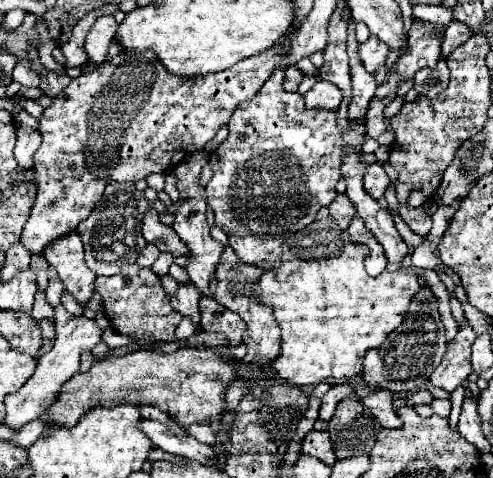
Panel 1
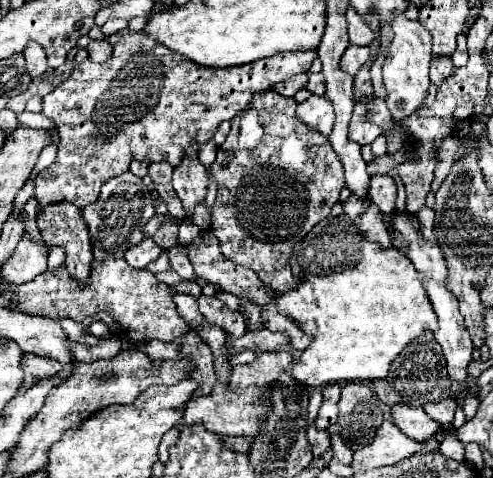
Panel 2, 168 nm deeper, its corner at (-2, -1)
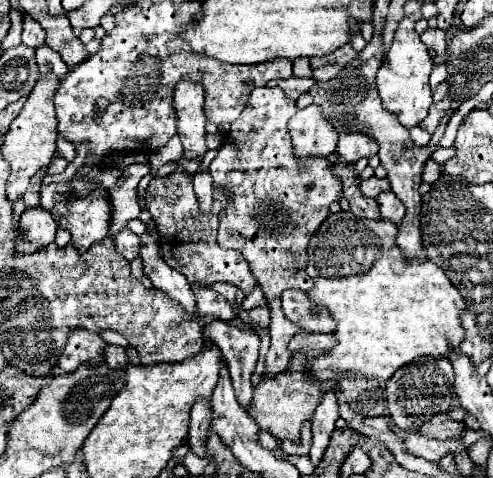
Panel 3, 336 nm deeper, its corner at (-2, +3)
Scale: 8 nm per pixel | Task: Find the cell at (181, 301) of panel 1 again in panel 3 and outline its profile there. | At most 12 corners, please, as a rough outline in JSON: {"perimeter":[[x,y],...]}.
{"perimeter":[[198,399],[191,409],[189,447],[205,459],[211,433],[210,400]]}

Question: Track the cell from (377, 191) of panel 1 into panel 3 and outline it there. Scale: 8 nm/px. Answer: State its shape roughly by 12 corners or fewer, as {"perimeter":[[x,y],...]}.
{"perimeter":[[393,191],[377,197],[381,219],[399,225],[403,203]]}

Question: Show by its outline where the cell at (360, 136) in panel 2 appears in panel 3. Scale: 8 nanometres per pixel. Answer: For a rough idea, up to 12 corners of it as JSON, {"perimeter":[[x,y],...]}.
{"perimeter":[[341,133],[337,153],[347,163],[369,159],[379,151],[375,141]]}

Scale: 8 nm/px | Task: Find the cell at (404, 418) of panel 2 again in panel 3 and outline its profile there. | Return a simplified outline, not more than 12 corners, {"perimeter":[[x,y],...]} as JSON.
{"perimeter":[[447,413],[433,415],[419,427],[429,439],[453,439],[465,431],[465,423]]}

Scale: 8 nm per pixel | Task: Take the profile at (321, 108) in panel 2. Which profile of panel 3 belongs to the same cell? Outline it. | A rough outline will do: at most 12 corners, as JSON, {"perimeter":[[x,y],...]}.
{"perimeter":[[319,105],[289,121],[299,159],[333,155],[339,137]]}

